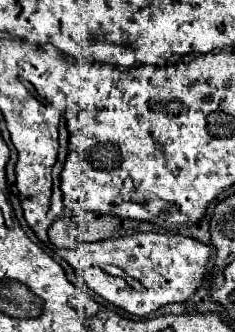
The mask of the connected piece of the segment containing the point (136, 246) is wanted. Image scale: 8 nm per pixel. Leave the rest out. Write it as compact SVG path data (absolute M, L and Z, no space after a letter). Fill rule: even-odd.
M156 232L91 242L88 243L88 249L55 251L69 262L77 277L85 280L95 294L133 316L147 316L165 304L189 300L205 280L211 254L209 246L201 244L199 240L180 234ZM123 278L128 283L132 282L135 290Z

